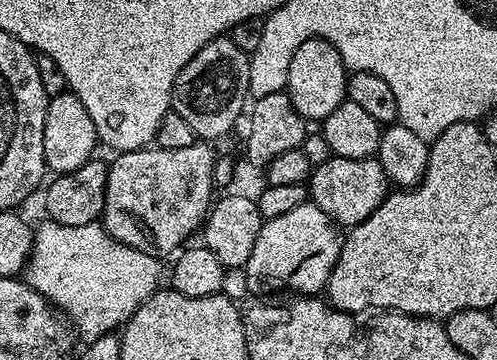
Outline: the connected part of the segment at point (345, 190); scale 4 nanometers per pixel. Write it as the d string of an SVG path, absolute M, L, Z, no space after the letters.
M332 155L328 159L328 163L313 166L308 182L308 197L313 205L320 207L320 211L324 211L324 215L328 215L328 219L334 221L335 225L353 227L364 223L364 219L368 219L368 215L372 215L372 211L376 211L376 207L380 207L380 203L384 203L384 199L391 192L391 189L390 182L386 180L384 167L380 167L380 163L374 157L344 159Z

